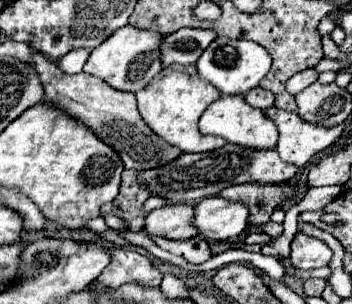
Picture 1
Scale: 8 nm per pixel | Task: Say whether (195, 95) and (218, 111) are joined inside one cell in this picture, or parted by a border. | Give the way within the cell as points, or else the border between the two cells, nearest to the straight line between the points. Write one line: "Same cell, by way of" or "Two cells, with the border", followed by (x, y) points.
Two cells, with the border (222, 95), (221, 98), (215, 100), (203, 112), (198, 127), (204, 135), (224, 138), (226, 143)

